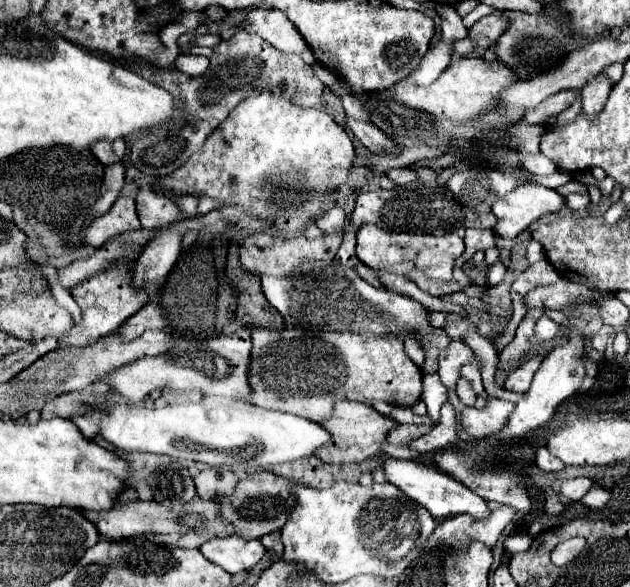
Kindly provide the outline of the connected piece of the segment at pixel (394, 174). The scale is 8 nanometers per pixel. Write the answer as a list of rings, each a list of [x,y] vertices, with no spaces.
[[[393,168],[393,170],[387,172],[387,176],[389,176],[395,184],[409,184],[409,182],[415,182],[415,180],[417,180],[415,170],[411,170],[411,168]]]

